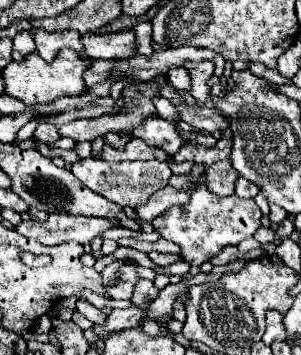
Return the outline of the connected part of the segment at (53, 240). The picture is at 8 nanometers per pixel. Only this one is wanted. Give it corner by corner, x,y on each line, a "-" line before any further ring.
52,213
48,221
22,221
16,225
16,231
24,237
38,239
42,245
58,245
64,241
78,241
82,245
90,243
94,237
100,237
104,231
120,227
112,219
92,219
92,217
74,217
68,213

